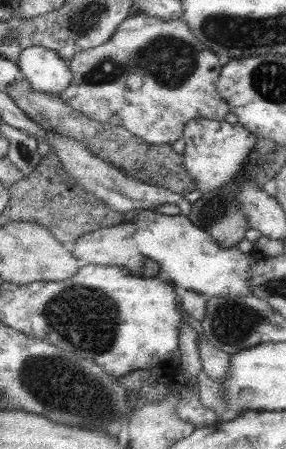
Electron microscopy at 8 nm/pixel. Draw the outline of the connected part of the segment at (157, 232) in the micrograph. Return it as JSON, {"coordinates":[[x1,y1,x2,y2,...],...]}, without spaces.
{"coordinates":[[136,210,134,224,134,244,142,256,150,260,152,270,164,270,170,282,178,286,180,292,194,290,206,294,208,298,232,298,250,296,248,270,252,260,258,260,258,252,242,254,238,248,222,248,214,242,210,234,196,228,186,216,166,216,154,210]]}

